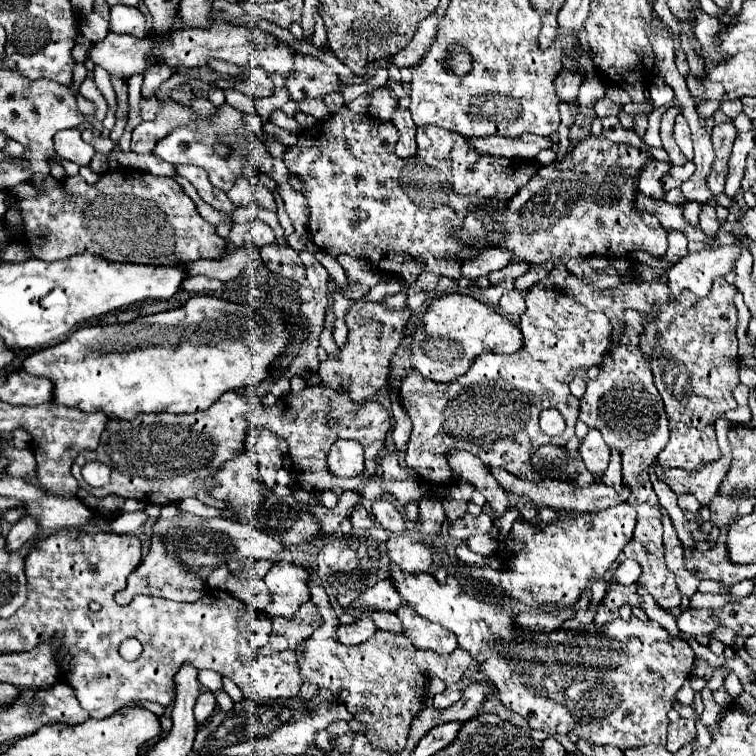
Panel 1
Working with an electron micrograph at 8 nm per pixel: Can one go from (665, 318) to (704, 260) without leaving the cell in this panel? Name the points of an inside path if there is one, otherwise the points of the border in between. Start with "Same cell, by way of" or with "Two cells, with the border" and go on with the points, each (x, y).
Two cells, with the border (668, 270), (667, 277), (670, 294), (674, 298), (677, 298), (682, 290), (689, 290), (698, 298), (707, 297), (714, 280), (724, 278)

